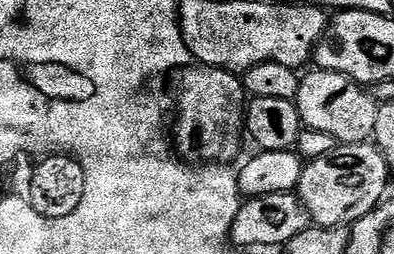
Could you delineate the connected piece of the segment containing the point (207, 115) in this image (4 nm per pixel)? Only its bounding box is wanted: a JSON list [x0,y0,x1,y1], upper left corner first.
[173,65,249,165]

